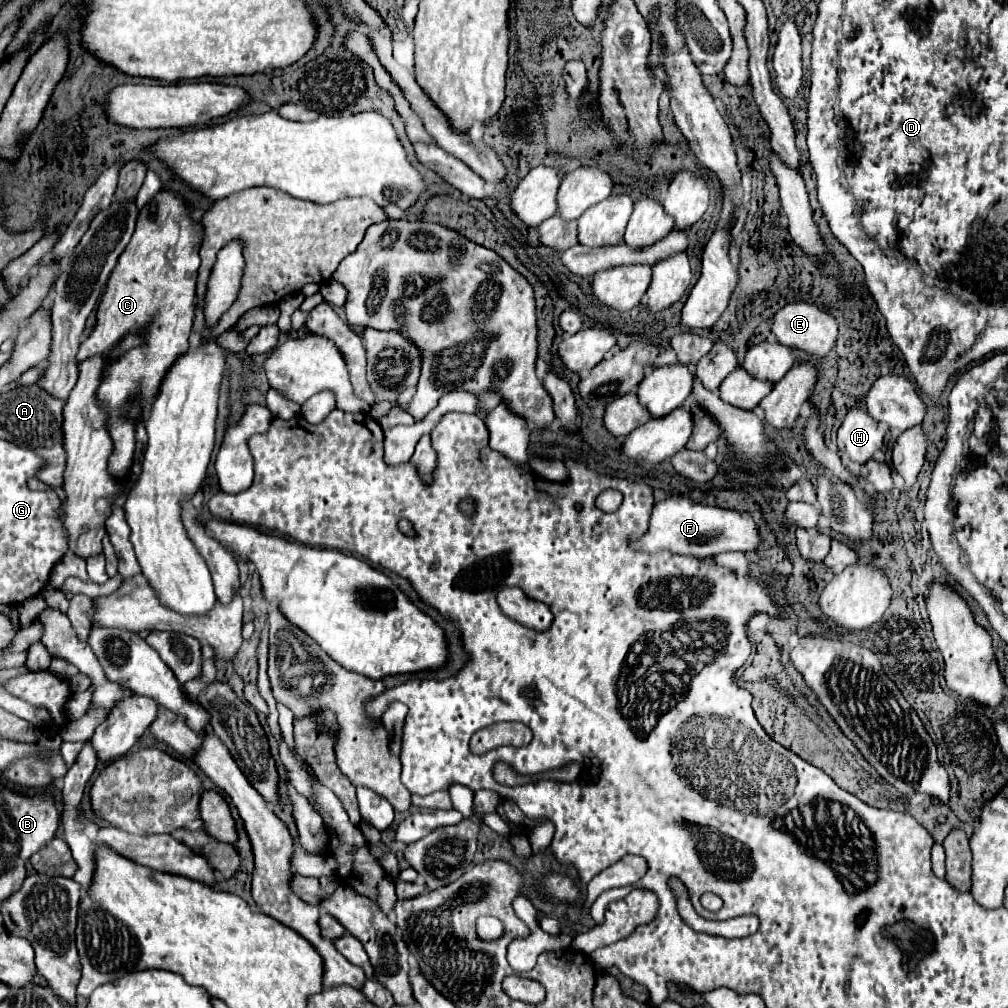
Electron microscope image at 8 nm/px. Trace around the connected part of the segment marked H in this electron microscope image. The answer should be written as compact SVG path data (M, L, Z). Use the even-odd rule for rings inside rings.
M851 408L837 430L837 444L845 458L865 464L883 446L885 428L873 420L865 408Z

